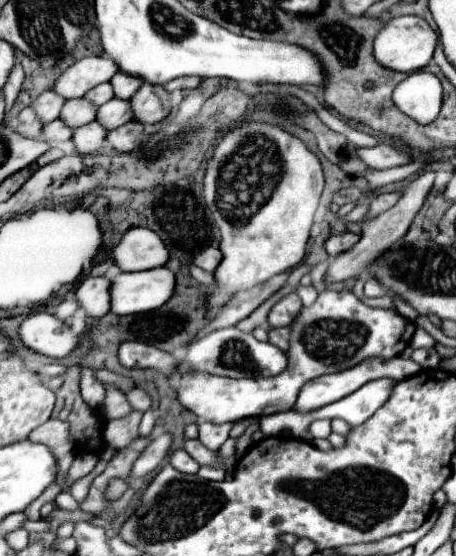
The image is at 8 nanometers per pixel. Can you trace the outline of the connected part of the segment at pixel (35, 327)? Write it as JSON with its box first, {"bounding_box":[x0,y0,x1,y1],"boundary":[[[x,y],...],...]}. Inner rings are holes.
{"bounding_box":[19,311,79,359],"boundary":[[[45,311],[29,315],[21,323],[19,337],[29,349],[59,359],[67,357],[79,345],[79,335],[75,335],[65,321]]]}

